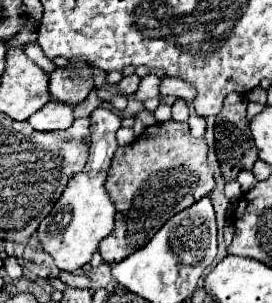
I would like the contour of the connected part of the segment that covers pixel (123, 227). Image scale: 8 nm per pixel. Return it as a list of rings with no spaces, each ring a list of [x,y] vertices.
[[[173,119],[147,127],[139,139],[113,157],[107,171],[105,189],[115,203],[117,215],[115,229],[99,243],[103,261],[113,265],[145,247],[169,217],[209,195],[213,187],[215,179],[207,167],[205,139],[195,139],[187,123]]]

